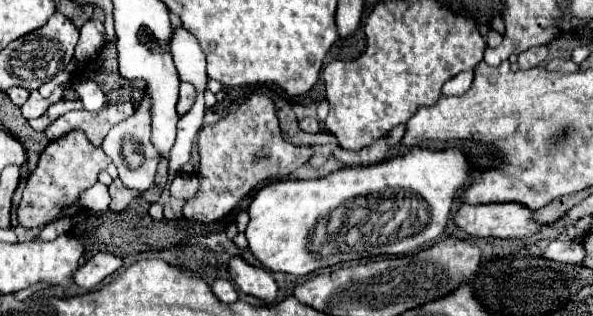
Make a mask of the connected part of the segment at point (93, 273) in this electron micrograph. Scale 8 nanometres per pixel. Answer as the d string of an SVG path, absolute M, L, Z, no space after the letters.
M96 253L72 275L72 281L88 291L92 291L104 277L112 275L122 267L122 259L112 253Z

